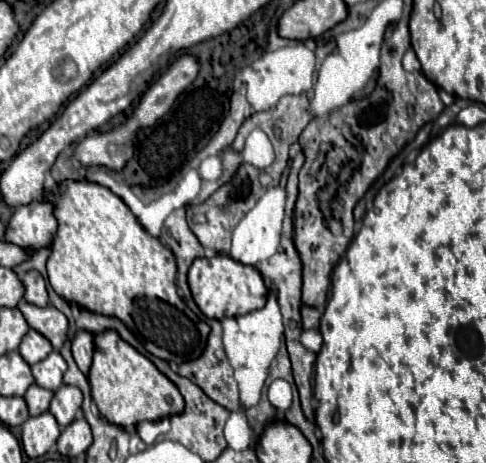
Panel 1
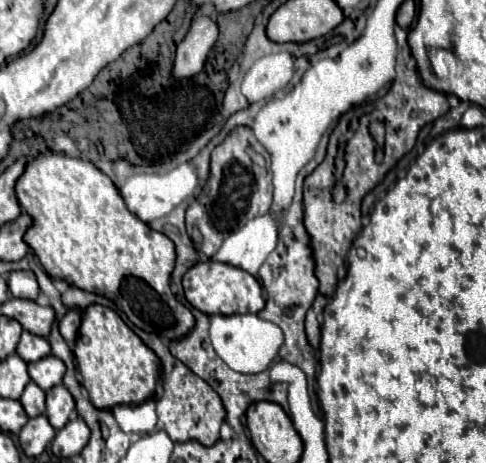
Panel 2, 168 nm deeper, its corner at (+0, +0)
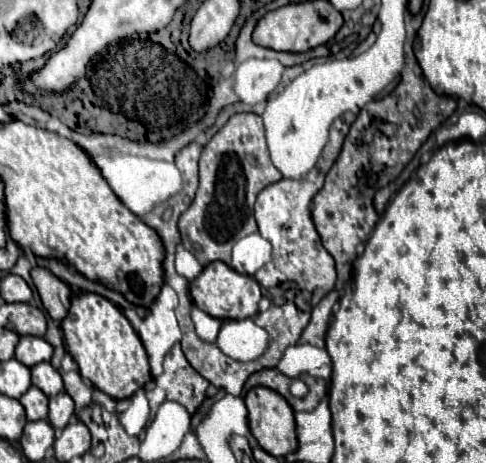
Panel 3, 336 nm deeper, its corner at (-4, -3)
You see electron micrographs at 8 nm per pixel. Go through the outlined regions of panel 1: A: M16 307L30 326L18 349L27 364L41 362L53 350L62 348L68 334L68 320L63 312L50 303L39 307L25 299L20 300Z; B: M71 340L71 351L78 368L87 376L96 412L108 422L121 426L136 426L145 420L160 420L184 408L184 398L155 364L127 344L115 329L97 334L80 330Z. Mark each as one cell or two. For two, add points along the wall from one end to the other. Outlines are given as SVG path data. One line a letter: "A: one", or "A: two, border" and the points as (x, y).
A: two, border (30, 329), (36, 329), (54, 349)
B: two, border (94, 335), (92, 337), (92, 356), (86, 374)

